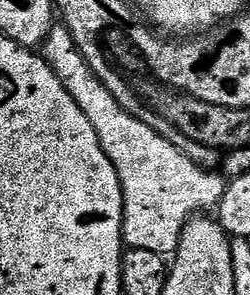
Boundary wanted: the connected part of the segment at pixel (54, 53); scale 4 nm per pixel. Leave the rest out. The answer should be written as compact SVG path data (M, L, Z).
M52 25L42 44L44 60L54 69L54 77L66 85L66 93L78 101L78 109L86 113L98 141L110 157L118 173L124 202L124 246L134 249L147 249L149 253L158 253L165 257L175 256L178 249L178 238L168 239L168 215L192 217L197 213L207 212L207 207L215 208L224 197L225 176L205 169L186 157L166 137L154 133L150 125L138 121L98 81L90 69L86 57L74 45L70 29L63 25Z

